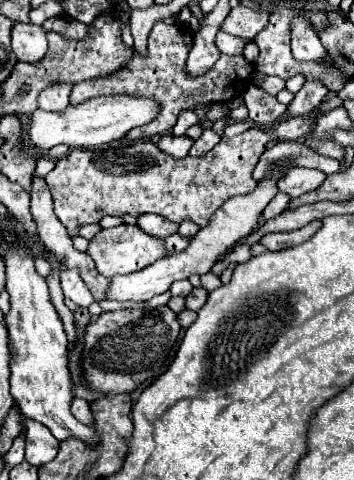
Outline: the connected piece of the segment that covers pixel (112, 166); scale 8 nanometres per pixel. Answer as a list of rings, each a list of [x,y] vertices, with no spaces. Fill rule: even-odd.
[[[286,117],[272,127],[252,127],[246,133],[234,135],[234,137],[222,137],[220,143],[202,157],[170,157],[164,151],[156,147],[152,141],[134,141],[132,145],[112,145],[104,149],[72,149],[66,157],[56,161],[56,167],[46,175],[46,183],[50,187],[52,199],[54,199],[54,213],[60,219],[60,223],[68,229],[70,237],[76,237],[78,227],[88,223],[100,223],[104,215],[142,215],[142,213],[156,213],[172,223],[182,221],[194,221],[198,227],[206,227],[212,213],[230,197],[244,195],[256,187],[256,181],[252,179],[252,167],[258,163],[258,157],[266,149],[270,141],[282,139],[282,141],[298,141],[310,131],[310,119],[308,117]]]

